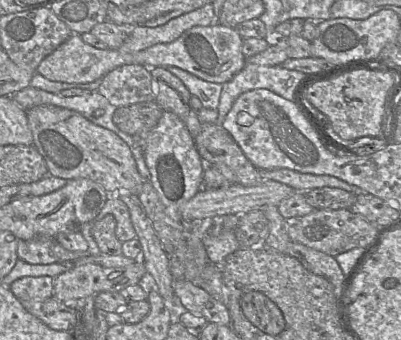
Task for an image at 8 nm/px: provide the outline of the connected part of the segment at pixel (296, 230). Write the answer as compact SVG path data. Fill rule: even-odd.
M350 209L314 210L312 213L286 219L291 241L336 257L354 248L364 248L374 237L377 227Z

